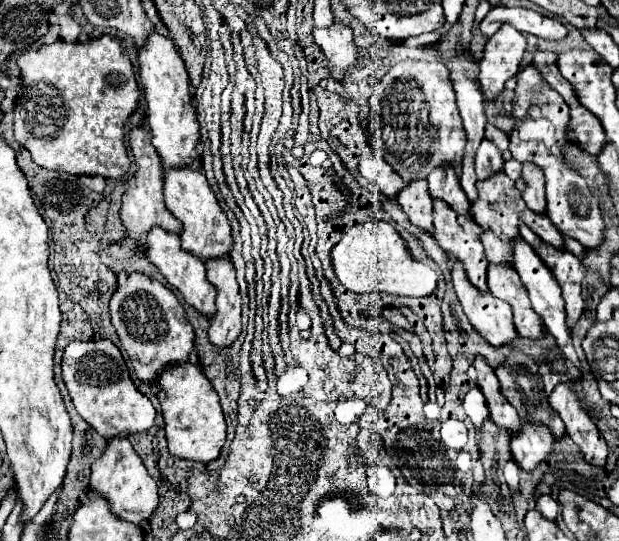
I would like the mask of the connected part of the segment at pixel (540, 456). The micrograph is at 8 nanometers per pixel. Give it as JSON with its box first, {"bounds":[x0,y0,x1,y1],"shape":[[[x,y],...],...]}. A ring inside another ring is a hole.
{"bounds":[511,423,553,471],"shape":[[[523,423],[523,429],[511,437],[511,451],[523,471],[533,471],[553,453],[553,435],[545,425]]]}

